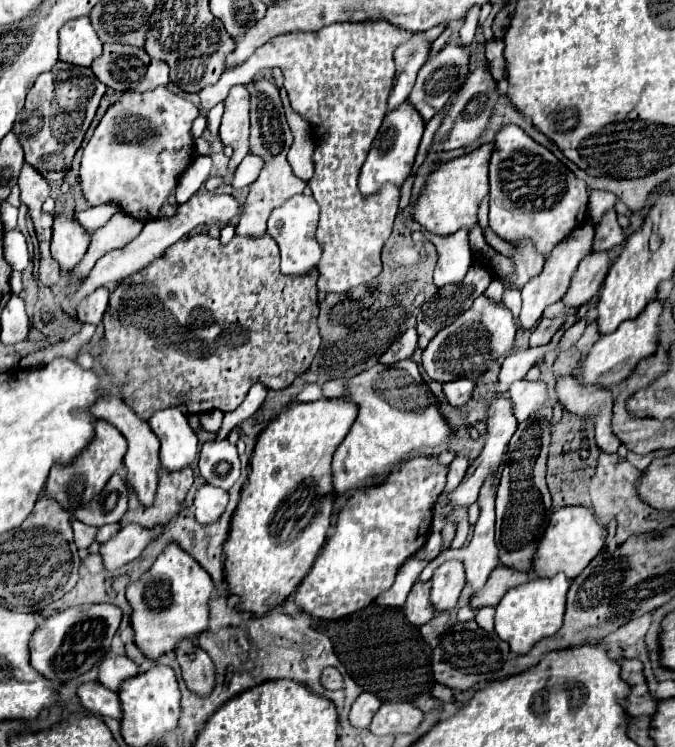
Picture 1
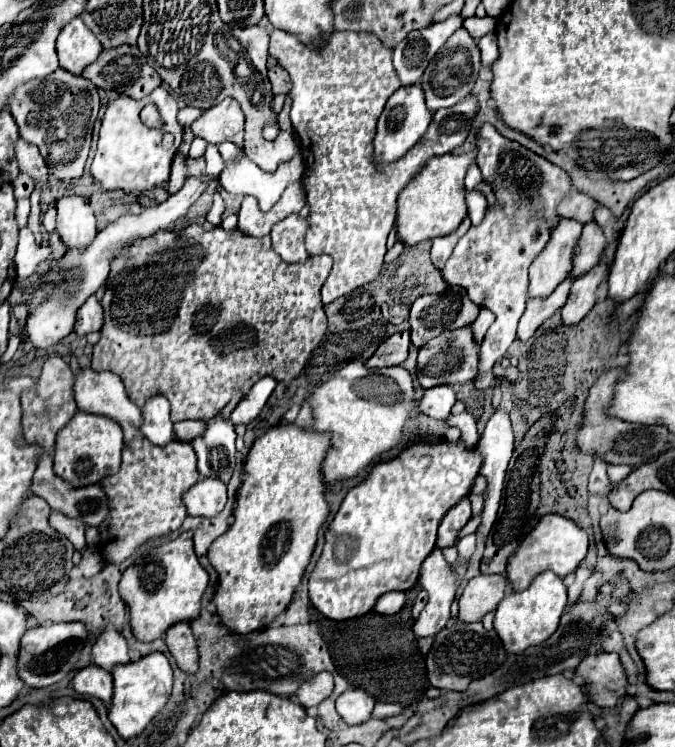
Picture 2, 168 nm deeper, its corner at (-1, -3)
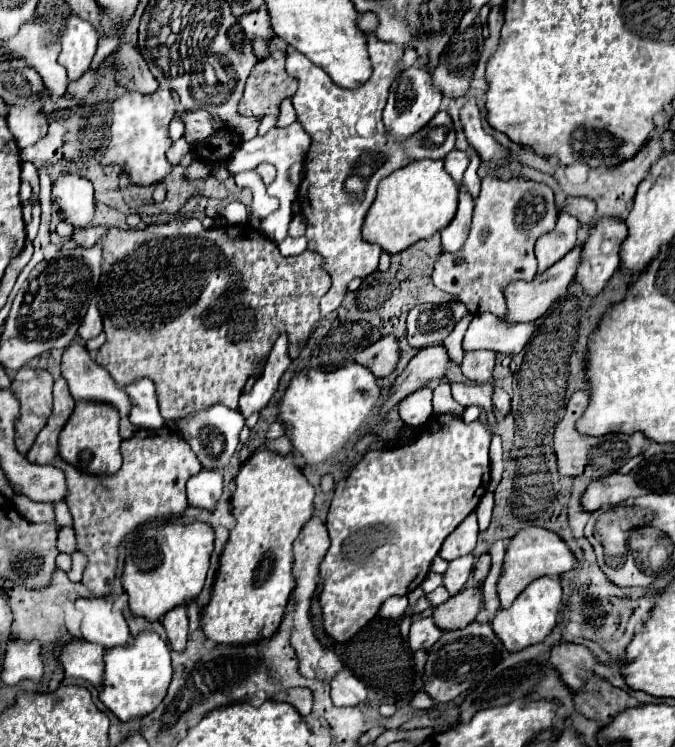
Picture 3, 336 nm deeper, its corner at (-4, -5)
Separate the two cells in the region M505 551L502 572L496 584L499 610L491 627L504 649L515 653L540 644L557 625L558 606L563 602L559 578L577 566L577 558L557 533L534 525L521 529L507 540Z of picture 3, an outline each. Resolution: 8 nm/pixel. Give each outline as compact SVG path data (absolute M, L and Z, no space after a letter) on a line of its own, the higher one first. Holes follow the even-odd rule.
M531 525L521 529L513 538L507 540L506 554L502 572L498 576L496 592L499 598L499 609L507 609L518 598L526 586L540 577L559 577L577 566L577 558L572 554L564 540L547 529Z
M559 577L537 578L526 586L509 608L499 609L494 615L491 627L507 652L515 653L526 647L538 645L552 632L560 616L558 606L563 602L560 582Z

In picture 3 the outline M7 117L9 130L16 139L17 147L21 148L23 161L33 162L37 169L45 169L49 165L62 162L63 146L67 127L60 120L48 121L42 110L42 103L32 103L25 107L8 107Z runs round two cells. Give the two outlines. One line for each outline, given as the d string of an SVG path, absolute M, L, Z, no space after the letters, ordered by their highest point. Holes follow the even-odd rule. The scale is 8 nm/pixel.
M41 102L7 109L9 130L16 139L17 147L28 148L46 136L50 122L42 110Z
M60 120L51 121L44 138L36 142L35 145L21 149L23 161L33 162L39 170L54 163L62 162L65 133L67 133L65 123Z

